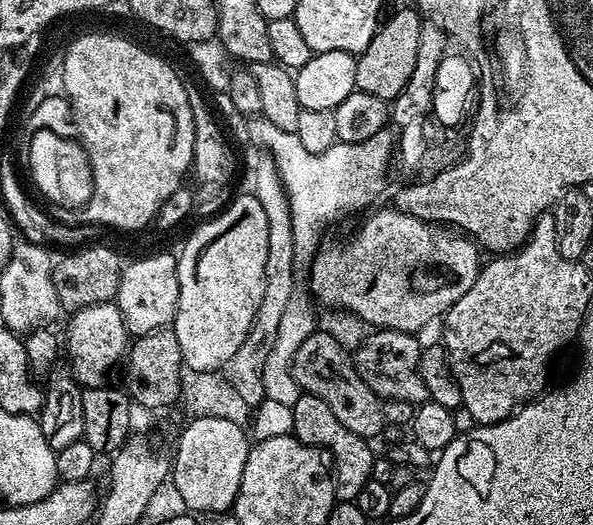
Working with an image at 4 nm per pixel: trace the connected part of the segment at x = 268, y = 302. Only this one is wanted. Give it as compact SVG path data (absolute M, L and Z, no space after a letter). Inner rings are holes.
M265 158L256 164L256 188L254 194L258 202L262 202L262 210L266 210L266 226L268 241L266 242L266 270L264 271L264 289L262 302L258 302L258 310L254 314L254 322L242 338L242 346L227 360L222 369L222 376L230 387L230 397L236 400L242 409L251 410L264 400L263 368L268 355L273 355L278 325L282 314L285 313L293 292L297 291L294 233L291 230L291 210L288 198L285 196L284 184L280 180L279 170L273 159Z

